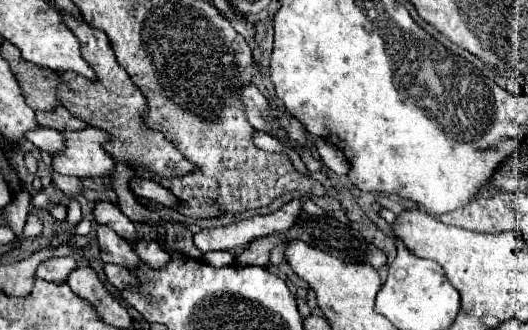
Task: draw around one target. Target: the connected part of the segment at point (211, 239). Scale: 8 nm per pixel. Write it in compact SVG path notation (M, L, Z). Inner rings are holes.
M292 199L290 203L286 203L282 209L274 211L274 213L252 217L246 221L238 221L238 223L228 225L228 227L204 229L204 231L194 235L194 245L202 253L246 247L256 237L288 231L292 227L292 223L296 221L300 211L302 211L302 203L298 199Z

